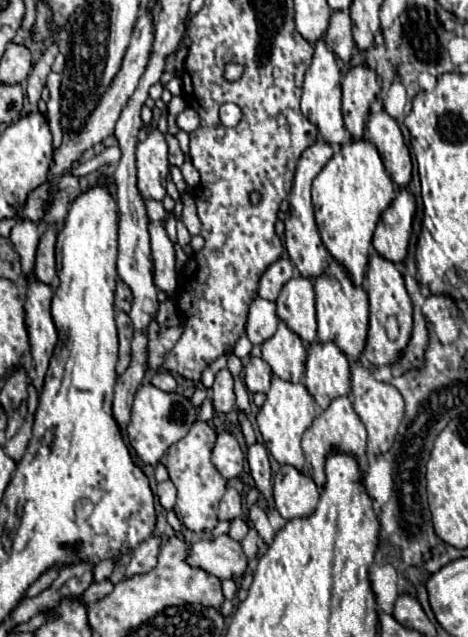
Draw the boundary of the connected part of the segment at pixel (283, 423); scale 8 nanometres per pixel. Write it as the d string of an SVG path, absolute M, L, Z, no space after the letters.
M272 375L272 383L270 383L270 391L266 393L266 401L258 411L258 429L260 435L264 439L266 449L274 455L274 459L280 465L294 465L296 469L304 469L304 453L300 447L300 439L302 433L308 429L308 425L312 423L312 419L316 417L316 401L314 397L308 393L308 389L302 383L292 383L292 381L284 381L276 375Z

